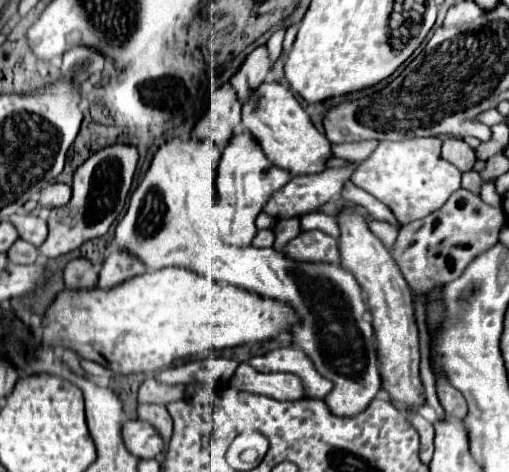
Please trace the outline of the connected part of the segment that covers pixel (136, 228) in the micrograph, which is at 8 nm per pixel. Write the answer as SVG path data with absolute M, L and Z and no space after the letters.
M177 138L161 146L147 170L143 182L131 194L127 214L115 228L115 238L111 242L113 250L125 250L127 254L139 258L147 270L181 266L197 274L211 274L219 282L229 282L233 286L245 288L259 296L277 298L289 302L297 314L303 318L299 326L291 330L293 344L299 346L315 364L317 372L333 382L333 390L325 396L329 410L337 416L355 416L367 408L367 404L381 390L381 376L377 368L373 328L369 322L363 322L363 296L353 274L333 264L305 264L285 258L273 248L257 246L225 246L219 238L219 194L215 190L215 174L221 152L211 142L181 142Z

